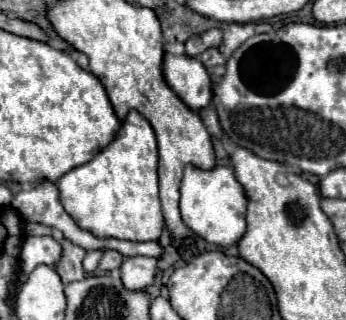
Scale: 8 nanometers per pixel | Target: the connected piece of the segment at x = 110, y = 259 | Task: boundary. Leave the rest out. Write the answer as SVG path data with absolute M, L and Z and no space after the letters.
M104 251L102 253L102 259L100 259L100 269L102 271L118 269L122 265L122 261L124 261L124 257L118 251Z

